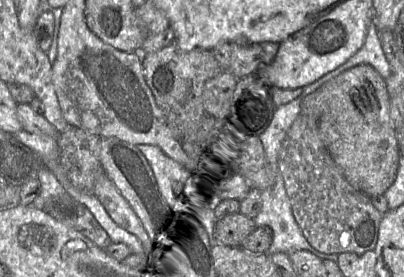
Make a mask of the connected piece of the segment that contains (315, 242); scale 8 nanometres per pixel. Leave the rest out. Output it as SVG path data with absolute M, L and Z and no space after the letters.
M299 114L287 132L278 157L279 172L293 216L307 242L325 254L374 251L382 215L369 196L353 188L320 137L317 120Z

